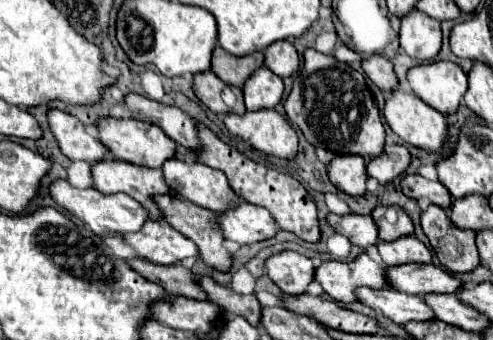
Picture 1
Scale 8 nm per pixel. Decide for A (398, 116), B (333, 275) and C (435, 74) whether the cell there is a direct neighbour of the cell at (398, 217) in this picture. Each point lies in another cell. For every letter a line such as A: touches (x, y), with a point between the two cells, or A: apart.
A: apart
B: apart
C: apart

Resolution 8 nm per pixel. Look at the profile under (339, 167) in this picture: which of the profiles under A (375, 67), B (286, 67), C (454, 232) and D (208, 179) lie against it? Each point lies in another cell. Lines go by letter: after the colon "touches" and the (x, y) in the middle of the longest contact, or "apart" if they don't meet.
A: apart
B: apart
C: apart
D: apart

